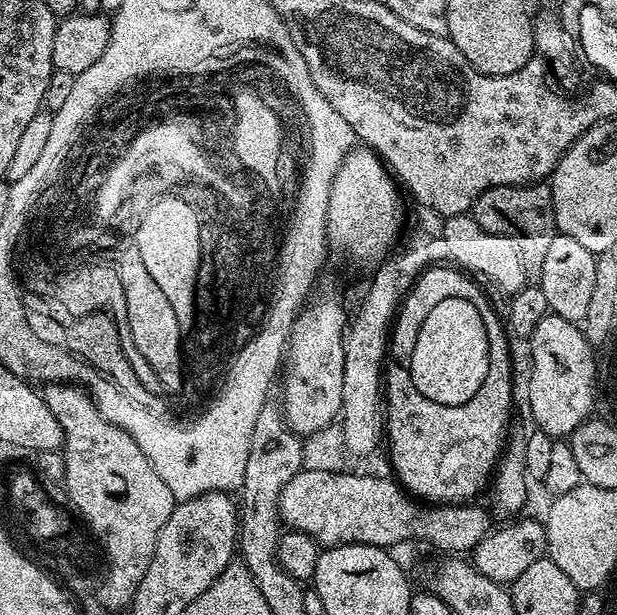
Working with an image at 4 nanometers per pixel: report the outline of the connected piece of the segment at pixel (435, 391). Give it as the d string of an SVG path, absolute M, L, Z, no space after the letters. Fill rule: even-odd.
M448 298L438 303L425 317L421 332L417 337L410 364L413 386L425 398L438 404L464 404L481 390L481 382L485 382L485 374L489 374L489 342L485 334L485 326L481 322L481 314L477 306L465 298Z

